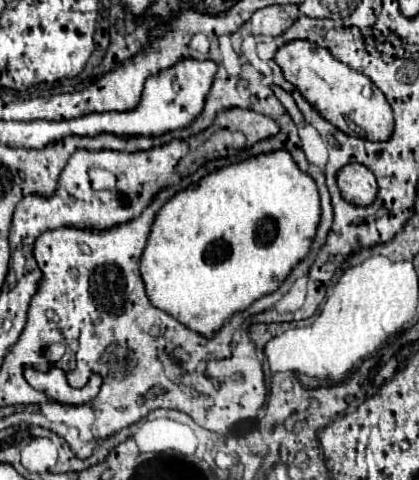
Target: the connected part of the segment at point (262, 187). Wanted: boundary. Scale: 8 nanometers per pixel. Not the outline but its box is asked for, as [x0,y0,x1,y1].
[140,150,322,338]

